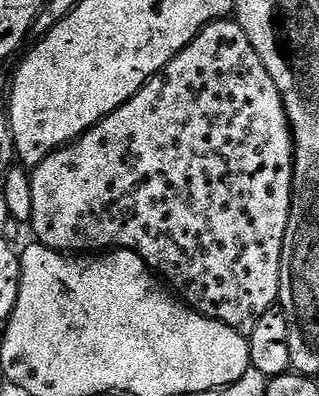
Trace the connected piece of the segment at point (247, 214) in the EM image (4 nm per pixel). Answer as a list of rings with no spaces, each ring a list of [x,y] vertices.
[[[223,18],[206,25],[198,33],[198,37],[180,55],[172,58],[172,62],[168,62],[166,68],[157,72],[131,100],[105,116],[73,144],[57,148],[36,165],[30,176],[32,212],[28,224],[29,227],[34,227],[33,239],[37,243],[63,254],[98,254],[103,250],[134,252],[150,267],[151,272],[161,277],[194,311],[210,320],[224,322],[224,326],[232,326],[237,332],[248,334],[256,326],[256,322],[260,322],[263,314],[278,304],[280,262],[284,234],[290,217],[290,187],[293,173],[290,123],[286,118],[280,94],[268,70],[264,70],[260,54],[252,50],[252,42],[248,42],[244,30],[240,30],[240,26],[233,19]]]

